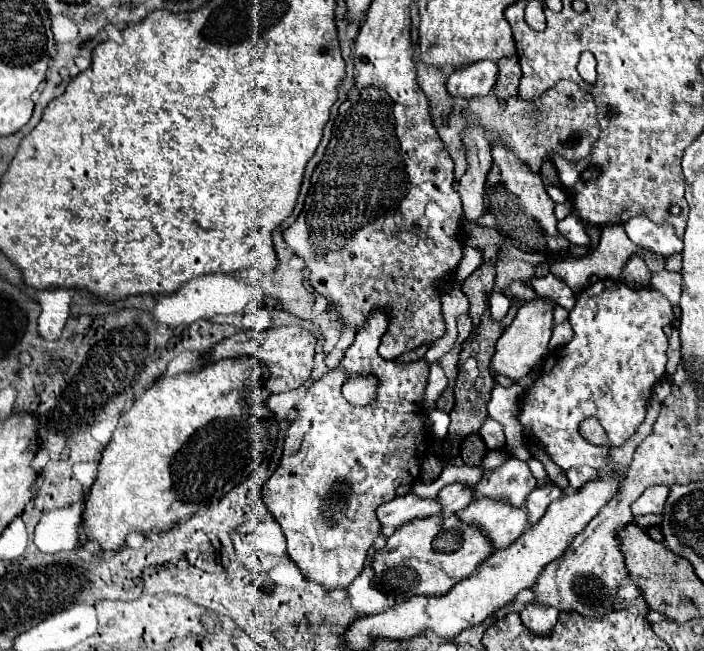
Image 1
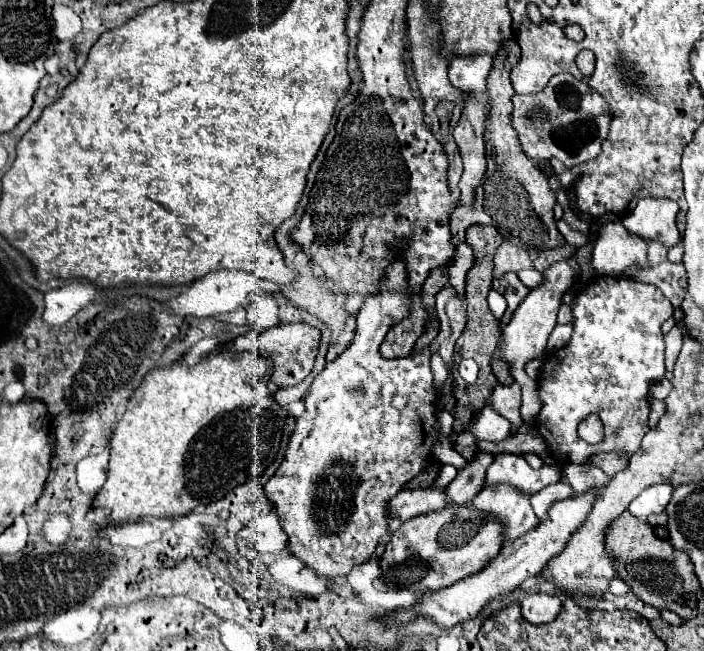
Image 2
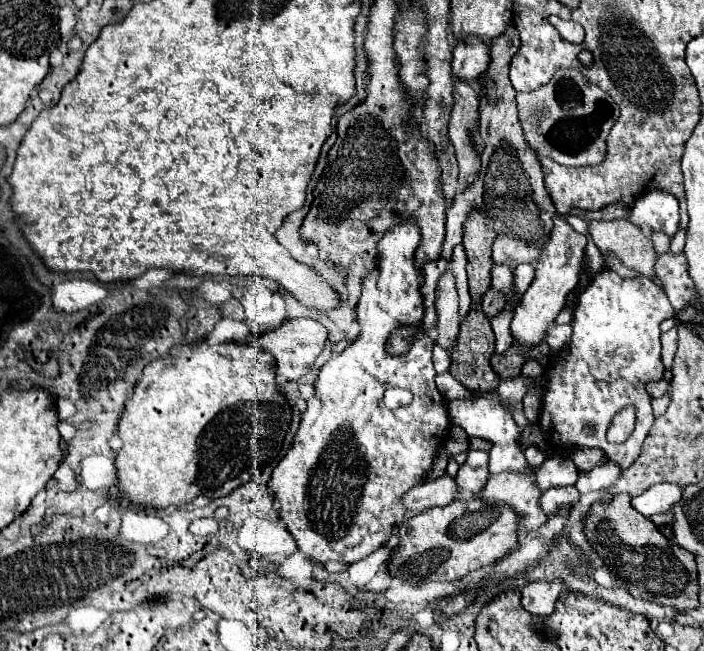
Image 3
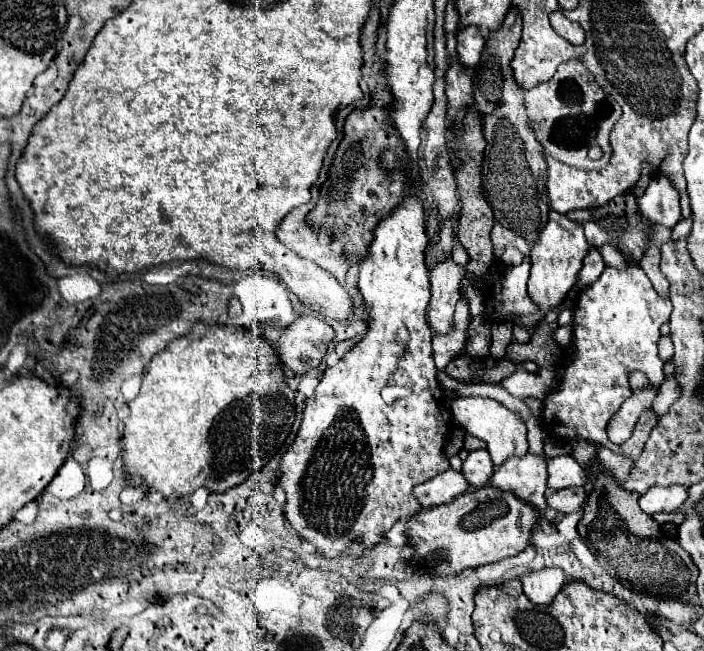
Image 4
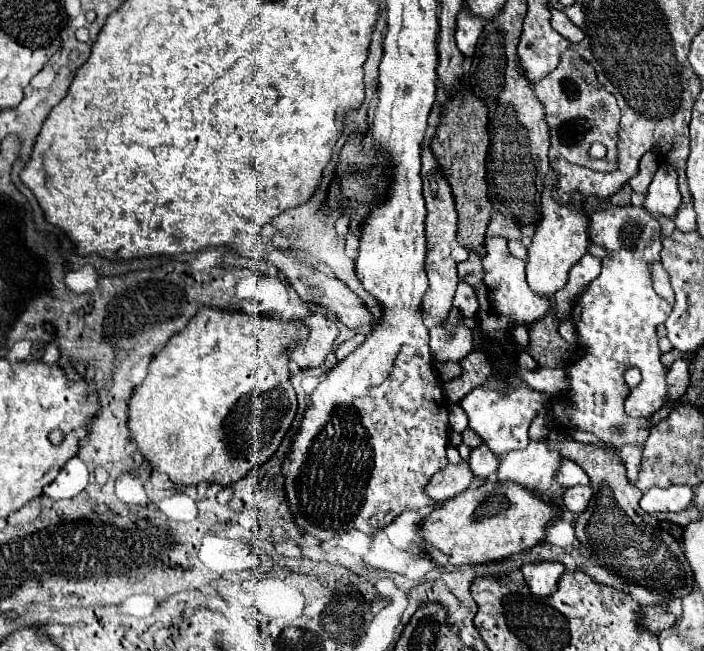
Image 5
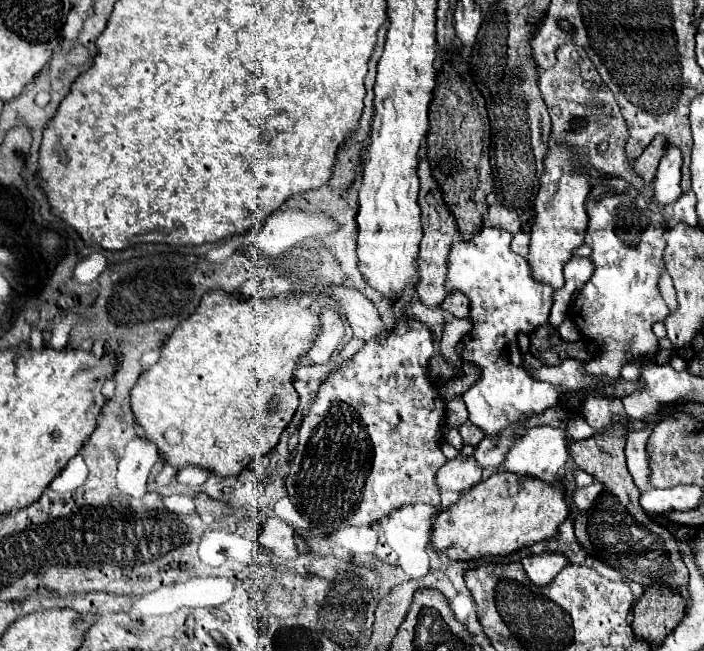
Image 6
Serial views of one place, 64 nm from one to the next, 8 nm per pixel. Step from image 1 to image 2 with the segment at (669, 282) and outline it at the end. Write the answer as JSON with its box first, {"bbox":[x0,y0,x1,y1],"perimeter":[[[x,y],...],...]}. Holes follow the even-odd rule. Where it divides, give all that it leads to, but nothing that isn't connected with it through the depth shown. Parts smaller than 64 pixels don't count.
{"bbox":[638,262,688,306],"perimeter":[[[662,262],[656,268],[644,268],[638,276],[638,282],[646,282],[646,284],[654,284],[658,286],[666,298],[672,302],[672,306],[680,306],[684,292],[688,288],[686,284],[686,272],[682,264],[670,264],[670,262]]]}

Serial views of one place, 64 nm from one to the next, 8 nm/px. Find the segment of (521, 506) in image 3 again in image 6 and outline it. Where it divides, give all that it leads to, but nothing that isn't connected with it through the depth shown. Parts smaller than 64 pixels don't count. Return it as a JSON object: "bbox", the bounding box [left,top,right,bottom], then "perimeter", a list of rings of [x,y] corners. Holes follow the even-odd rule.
{"bbox":[500,426,568,484],"perimeter":[[[536,426],[530,428],[524,436],[524,440],[512,444],[512,448],[506,454],[506,460],[502,462],[500,470],[502,472],[514,472],[520,476],[532,476],[538,478],[546,484],[554,482],[560,474],[560,468],[564,468],[568,460],[568,450],[566,450],[566,432],[562,428],[552,428],[552,426]]]}

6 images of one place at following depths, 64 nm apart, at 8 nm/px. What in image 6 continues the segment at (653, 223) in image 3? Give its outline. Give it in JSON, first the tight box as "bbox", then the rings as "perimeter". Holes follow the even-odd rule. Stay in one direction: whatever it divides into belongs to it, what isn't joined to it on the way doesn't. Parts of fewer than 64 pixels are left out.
{"bbox":[652,146,682,206],"perimeter":[[[668,146],[666,154],[660,160],[652,190],[652,204],[654,206],[670,206],[674,204],[682,190],[680,190],[680,166],[682,166],[682,154],[678,148]]]}

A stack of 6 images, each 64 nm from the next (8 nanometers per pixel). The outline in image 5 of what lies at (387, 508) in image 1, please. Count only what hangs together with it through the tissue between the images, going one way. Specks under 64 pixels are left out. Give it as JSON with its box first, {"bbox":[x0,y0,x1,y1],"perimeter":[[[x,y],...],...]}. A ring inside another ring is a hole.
{"bbox":[426,460,474,504],"perimeter":[[[462,460],[460,464],[448,464],[438,474],[434,474],[426,486],[426,496],[430,496],[436,504],[442,504],[444,500],[450,500],[468,490],[472,484],[474,476],[468,468],[468,462]]]}

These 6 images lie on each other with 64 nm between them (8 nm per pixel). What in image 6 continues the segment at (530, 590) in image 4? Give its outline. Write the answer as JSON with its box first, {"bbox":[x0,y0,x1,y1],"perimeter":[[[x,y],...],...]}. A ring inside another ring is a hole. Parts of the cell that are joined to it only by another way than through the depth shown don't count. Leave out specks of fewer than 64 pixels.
{"bbox":[522,552,568,588],"perimeter":[[[542,552],[542,554],[534,554],[530,558],[522,560],[524,572],[528,574],[528,578],[532,580],[532,584],[536,584],[538,588],[544,588],[546,584],[550,584],[554,580],[554,576],[568,564],[566,556],[562,554],[552,554],[552,552]]]}

